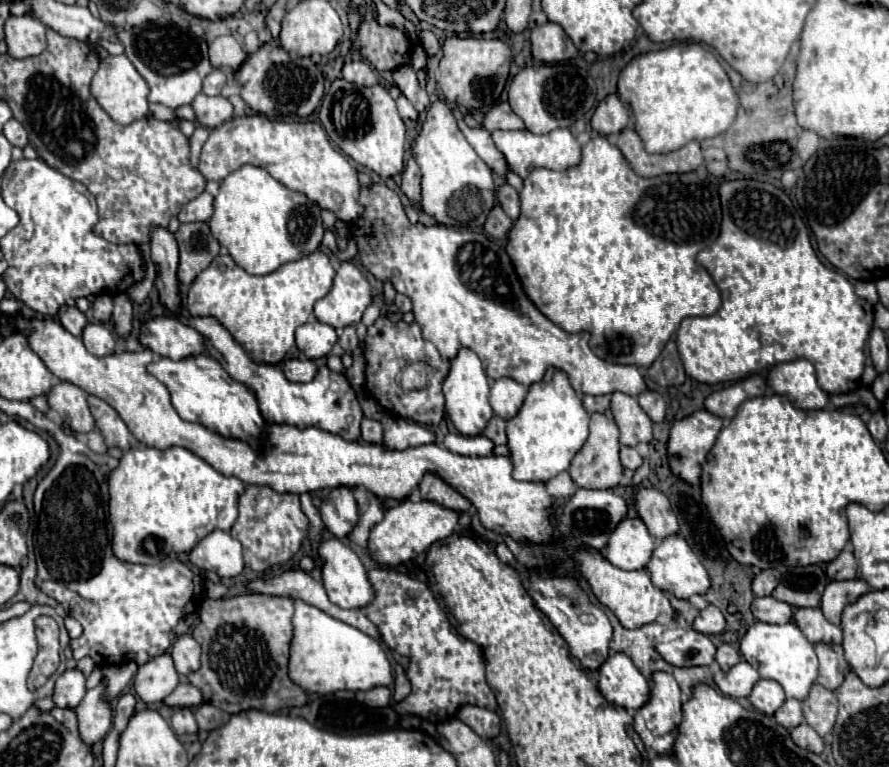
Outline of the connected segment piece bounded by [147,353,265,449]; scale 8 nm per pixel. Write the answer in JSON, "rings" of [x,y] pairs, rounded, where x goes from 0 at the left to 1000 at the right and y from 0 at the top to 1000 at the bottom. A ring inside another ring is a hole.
{"rings":[[[233,460],[215,463],[201,471],[190,465],[179,465],[177,471],[165,476],[165,484],[177,492],[192,512],[192,525],[204,546],[226,551],[228,557],[262,572],[273,572],[282,578],[287,585],[294,578],[294,557],[298,554],[289,523],[285,512],[269,497],[260,494],[260,489]]]}

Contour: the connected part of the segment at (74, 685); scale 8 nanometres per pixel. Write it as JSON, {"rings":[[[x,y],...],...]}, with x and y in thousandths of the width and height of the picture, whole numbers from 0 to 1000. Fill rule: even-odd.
{"rings":[[[89,872],[73,875],[64,888],[62,888],[62,901],[60,901],[60,914],[62,922],[66,924],[84,924],[89,914],[96,906],[96,883]]]}

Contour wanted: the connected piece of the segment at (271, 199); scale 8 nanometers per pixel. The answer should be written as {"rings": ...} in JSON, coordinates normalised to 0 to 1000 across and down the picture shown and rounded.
{"rings":[[[273,215],[249,236],[235,296],[262,340],[282,359],[303,359],[325,340],[354,330],[366,301],[357,265],[323,246],[287,215]]]}

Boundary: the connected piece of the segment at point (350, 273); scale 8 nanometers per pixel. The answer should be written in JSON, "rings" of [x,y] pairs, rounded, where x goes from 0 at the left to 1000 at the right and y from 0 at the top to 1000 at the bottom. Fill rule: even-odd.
{"rings":[[[388,340],[384,343],[384,348],[379,351],[379,359],[375,364],[375,374],[372,379],[359,390],[354,395],[354,413],[361,419],[361,421],[368,421],[372,426],[390,426],[390,424],[399,424],[406,419],[406,411],[408,405],[417,398],[420,392],[420,377],[415,372],[415,366],[411,364],[411,359],[406,356],[406,351],[402,351],[397,343]]]}

